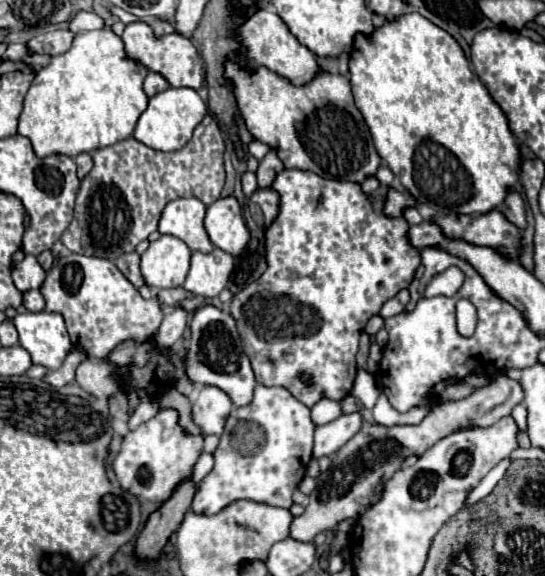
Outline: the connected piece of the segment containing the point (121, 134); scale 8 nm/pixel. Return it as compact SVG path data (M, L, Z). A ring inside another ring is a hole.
M108 26L100 30L80 32L76 34L74 44L68 52L52 56L50 64L36 72L28 88L28 94L24 98L24 110L20 114L18 134L26 136L32 142L38 158L50 154L64 154L74 158L82 152L92 152L98 148L112 146L120 140L126 140L132 136L138 116L148 106L148 96L142 90L146 74L148 68L144 64L138 64L138 60L126 56L122 38L116 36Z

